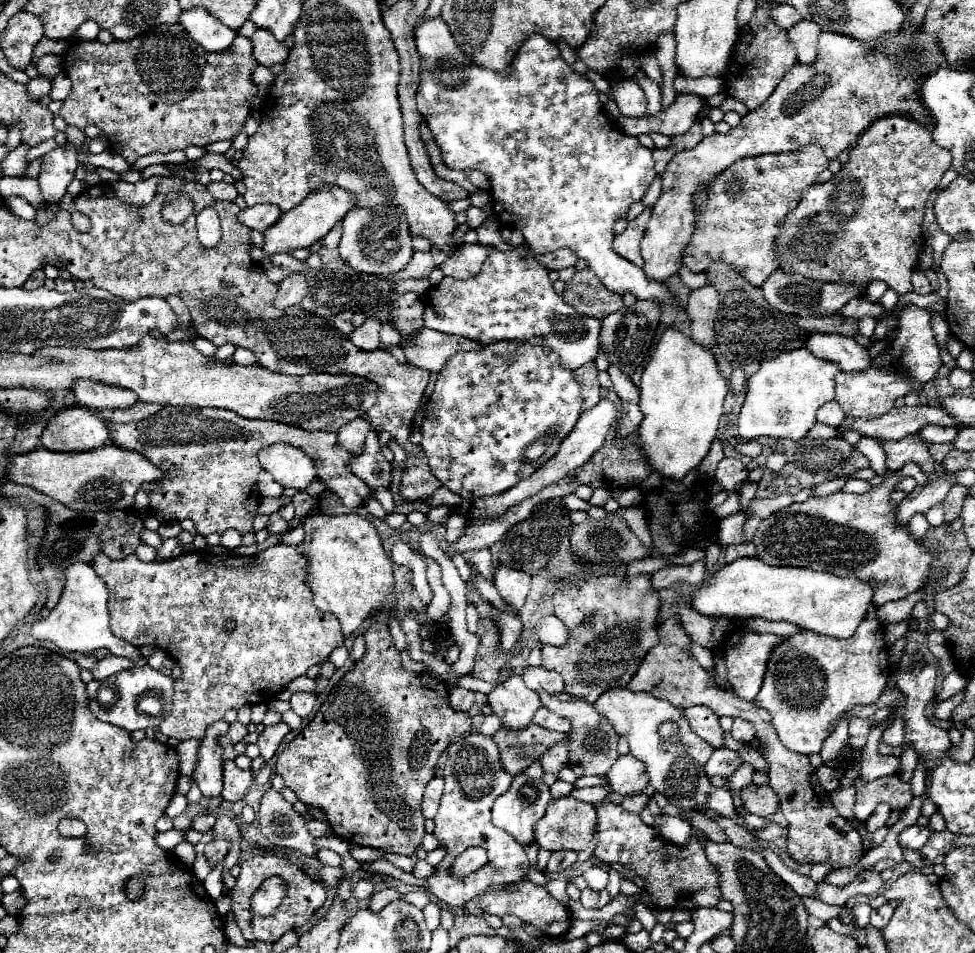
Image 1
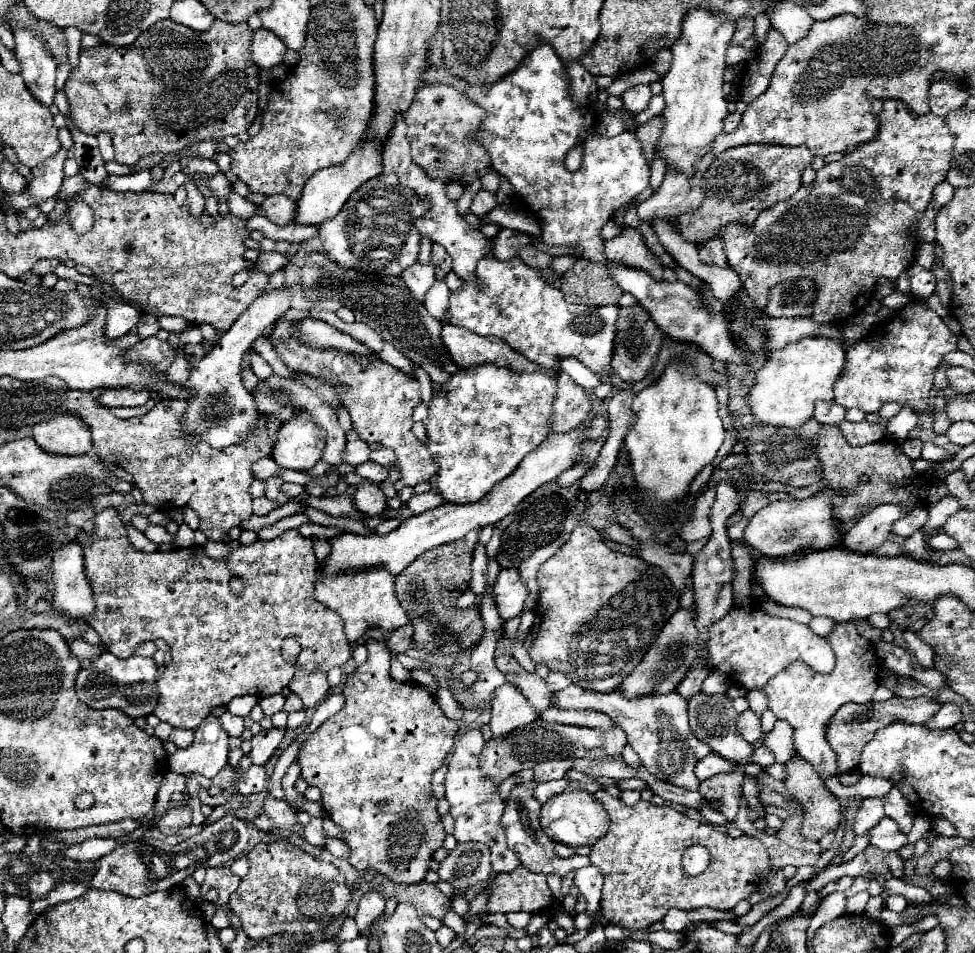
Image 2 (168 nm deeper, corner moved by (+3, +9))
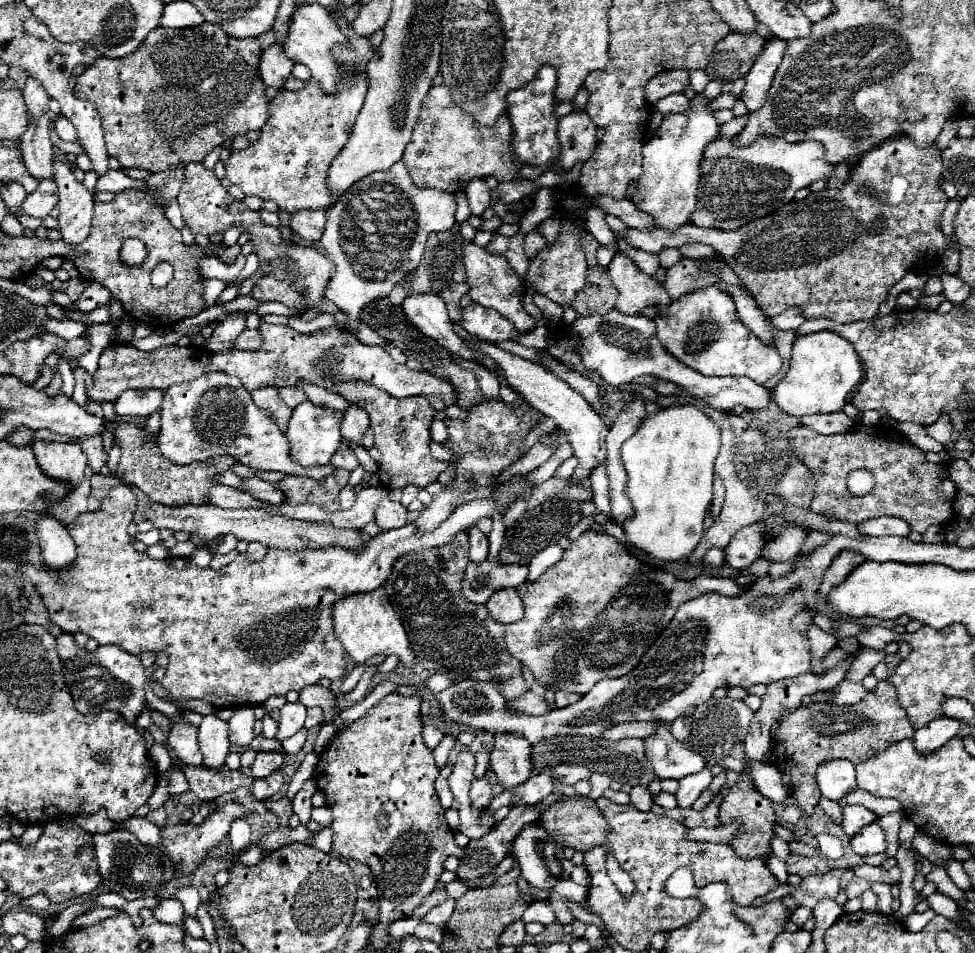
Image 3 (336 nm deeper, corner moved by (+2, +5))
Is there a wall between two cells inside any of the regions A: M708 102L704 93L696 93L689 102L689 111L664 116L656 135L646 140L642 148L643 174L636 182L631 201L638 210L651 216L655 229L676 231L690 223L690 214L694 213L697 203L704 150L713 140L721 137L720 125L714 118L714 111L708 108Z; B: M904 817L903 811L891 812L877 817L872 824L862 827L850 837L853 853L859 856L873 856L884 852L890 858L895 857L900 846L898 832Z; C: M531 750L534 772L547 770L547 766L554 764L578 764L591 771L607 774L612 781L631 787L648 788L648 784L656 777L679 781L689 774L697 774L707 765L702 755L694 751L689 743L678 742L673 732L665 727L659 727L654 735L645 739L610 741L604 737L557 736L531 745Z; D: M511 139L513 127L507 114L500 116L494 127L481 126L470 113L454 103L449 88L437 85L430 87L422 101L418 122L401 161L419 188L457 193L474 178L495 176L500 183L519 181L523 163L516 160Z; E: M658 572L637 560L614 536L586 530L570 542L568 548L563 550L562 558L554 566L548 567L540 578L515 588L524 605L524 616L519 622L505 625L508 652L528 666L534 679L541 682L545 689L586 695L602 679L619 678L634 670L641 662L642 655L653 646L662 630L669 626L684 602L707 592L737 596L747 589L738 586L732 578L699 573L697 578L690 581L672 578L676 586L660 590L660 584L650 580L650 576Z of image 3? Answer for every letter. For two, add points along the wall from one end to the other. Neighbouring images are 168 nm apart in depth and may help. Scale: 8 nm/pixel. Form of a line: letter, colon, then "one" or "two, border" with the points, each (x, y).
A: one
B: two, border (877, 821), (877, 824), (885, 834), (886, 845), (884, 852)
C: two, border (644, 739), (645, 757), (657, 776)
D: one
E: one

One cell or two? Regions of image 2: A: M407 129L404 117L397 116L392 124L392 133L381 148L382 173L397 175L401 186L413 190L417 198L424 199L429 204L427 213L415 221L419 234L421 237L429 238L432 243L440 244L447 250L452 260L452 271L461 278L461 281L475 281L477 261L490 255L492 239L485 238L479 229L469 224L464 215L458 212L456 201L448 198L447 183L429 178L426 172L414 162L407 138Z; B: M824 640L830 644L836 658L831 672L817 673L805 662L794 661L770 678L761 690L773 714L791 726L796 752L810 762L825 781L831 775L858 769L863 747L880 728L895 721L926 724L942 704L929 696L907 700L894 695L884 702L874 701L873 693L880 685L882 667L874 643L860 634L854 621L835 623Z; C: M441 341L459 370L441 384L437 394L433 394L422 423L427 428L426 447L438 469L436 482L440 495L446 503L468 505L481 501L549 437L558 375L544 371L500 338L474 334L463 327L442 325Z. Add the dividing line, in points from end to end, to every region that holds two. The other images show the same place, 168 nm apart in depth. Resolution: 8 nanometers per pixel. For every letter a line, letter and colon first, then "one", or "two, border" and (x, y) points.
A: one
B: two, border (872, 700), (864, 703), (848, 701), (828, 721), (825, 739), (835, 754), (836, 774)
C: two, border (459, 368), (489, 361), (496, 365), (508, 365), (514, 370), (541, 369)

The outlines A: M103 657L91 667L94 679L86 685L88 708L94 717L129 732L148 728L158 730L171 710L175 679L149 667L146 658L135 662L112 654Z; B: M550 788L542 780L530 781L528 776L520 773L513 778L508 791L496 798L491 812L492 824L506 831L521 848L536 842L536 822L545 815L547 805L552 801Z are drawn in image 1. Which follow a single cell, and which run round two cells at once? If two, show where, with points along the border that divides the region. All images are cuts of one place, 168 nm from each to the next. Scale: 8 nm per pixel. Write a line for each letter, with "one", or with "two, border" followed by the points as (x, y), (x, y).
A: two, border (147, 664), (120, 670), (105, 678), (94, 679)
B: one

